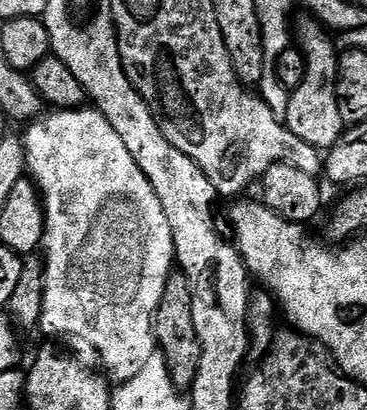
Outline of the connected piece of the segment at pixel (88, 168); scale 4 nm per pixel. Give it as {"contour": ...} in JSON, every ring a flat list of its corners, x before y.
{"contour":[[95,109,84,110,49,110,47,113,33,118,25,126,29,127,25,129,24,133,22,132,25,161,27,163,26,171,42,196,44,212,42,240,44,291,41,297,38,327,41,327,48,335,73,335,74,338,81,339,86,346,93,347,100,354,100,363,105,367,103,370,113,380,116,378,117,381,127,381,136,375,144,362,157,350,156,339,152,333,152,316,161,301,168,278,174,272,174,264,176,263,174,237,170,229,170,221,166,221,166,213,162,213,162,201,158,201,158,193,154,193,146,173,142,173,142,169,138,169,134,157,130,157,130,149,126,149,126,145,122,145,122,137,118,137,118,133,114,133,114,125,110,125,110,121,106,121,106,117,100,111]]}

